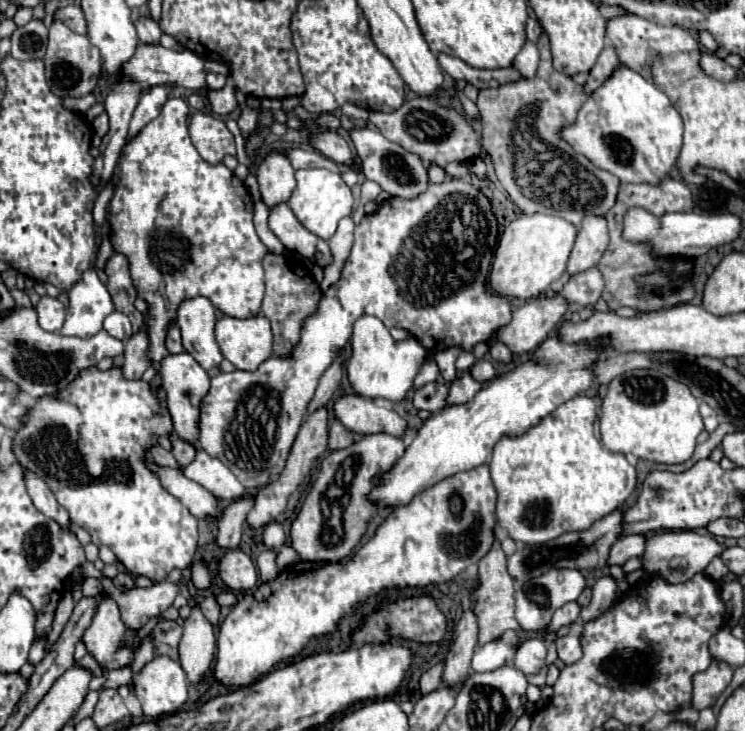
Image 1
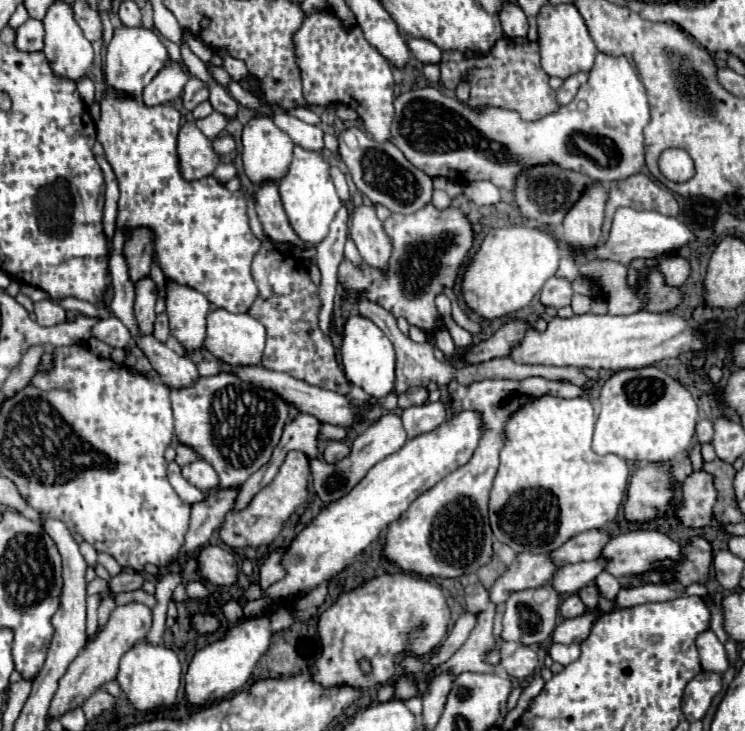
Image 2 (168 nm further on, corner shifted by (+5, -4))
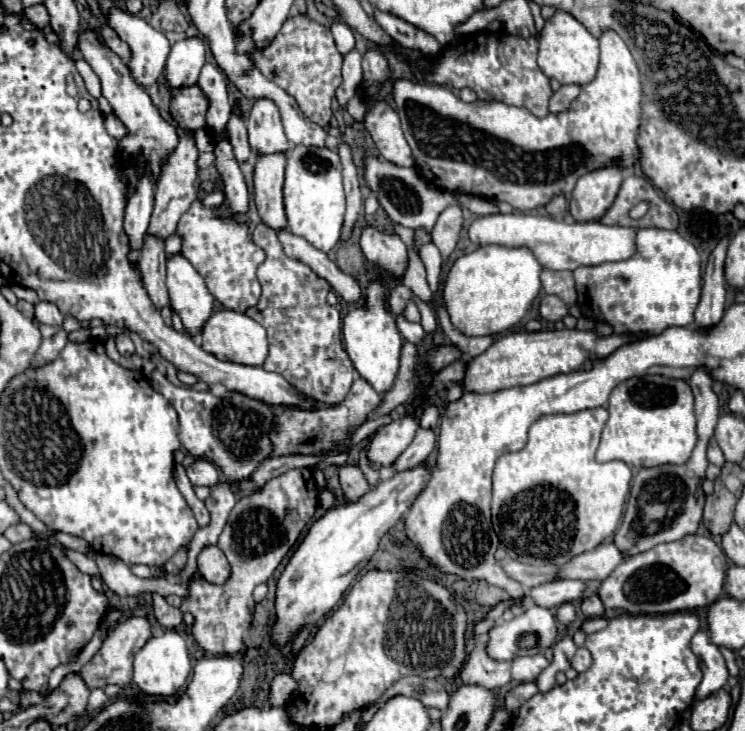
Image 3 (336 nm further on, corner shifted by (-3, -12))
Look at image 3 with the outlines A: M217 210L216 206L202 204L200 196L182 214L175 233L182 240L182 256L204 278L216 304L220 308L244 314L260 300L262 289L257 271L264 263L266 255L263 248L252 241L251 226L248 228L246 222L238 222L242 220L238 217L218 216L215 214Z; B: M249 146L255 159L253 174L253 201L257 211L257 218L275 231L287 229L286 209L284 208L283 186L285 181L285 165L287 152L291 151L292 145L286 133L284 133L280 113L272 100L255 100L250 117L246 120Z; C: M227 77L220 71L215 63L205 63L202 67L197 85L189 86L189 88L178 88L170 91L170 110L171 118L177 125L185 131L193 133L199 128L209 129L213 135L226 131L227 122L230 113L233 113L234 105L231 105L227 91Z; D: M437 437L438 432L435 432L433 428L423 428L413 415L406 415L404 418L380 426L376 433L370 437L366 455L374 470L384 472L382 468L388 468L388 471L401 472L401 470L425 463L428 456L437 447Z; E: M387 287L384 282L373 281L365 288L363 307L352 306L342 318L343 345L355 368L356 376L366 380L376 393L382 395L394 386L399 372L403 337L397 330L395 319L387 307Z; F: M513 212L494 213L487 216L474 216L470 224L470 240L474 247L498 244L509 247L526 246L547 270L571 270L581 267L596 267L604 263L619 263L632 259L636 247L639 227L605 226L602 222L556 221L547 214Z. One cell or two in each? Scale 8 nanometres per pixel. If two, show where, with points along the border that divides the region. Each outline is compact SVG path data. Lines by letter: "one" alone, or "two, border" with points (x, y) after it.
A: one
B: two, border (286, 155), (277, 153), (256, 156)
C: two, border (197, 84), (207, 100), (207, 108), (204, 114), (204, 121), (207, 126)
D: two, border (418, 424), (413, 439), (399, 454), (391, 467), (392, 469)
E: one
F: one

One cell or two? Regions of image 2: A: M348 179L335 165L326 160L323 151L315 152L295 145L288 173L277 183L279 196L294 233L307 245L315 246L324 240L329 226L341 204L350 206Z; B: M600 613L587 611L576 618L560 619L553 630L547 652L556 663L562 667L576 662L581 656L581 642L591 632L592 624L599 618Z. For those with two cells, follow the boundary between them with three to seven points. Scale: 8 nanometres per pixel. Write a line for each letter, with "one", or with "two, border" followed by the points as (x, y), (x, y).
A: two, border (332, 164), (330, 166), (331, 180), (336, 193), (343, 202)
B: two, border (550, 643), (567, 644), (577, 642), (579, 644)

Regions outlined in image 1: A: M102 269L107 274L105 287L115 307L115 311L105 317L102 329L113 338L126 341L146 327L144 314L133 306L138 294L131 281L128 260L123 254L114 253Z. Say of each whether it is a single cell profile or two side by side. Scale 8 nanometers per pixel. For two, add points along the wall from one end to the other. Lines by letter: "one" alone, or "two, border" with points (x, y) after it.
A: two, border (115, 309), (121, 311), (128, 318), (133, 334)

